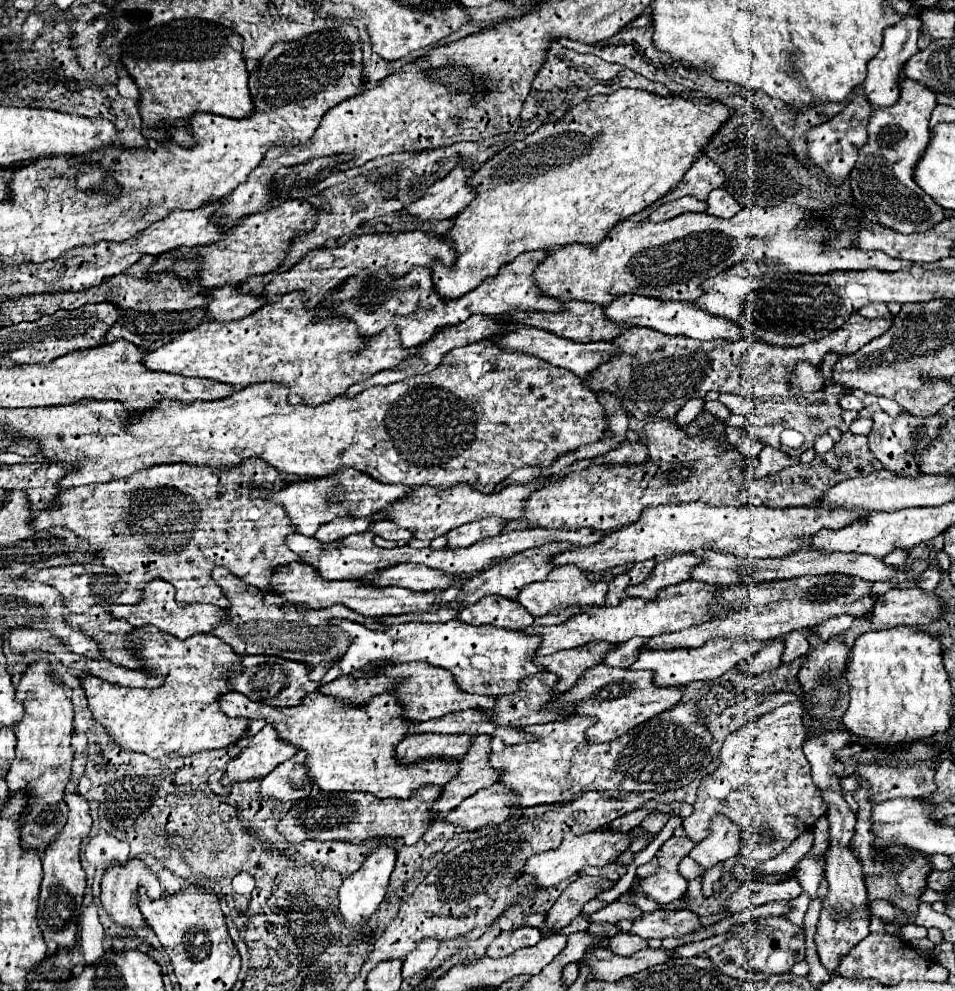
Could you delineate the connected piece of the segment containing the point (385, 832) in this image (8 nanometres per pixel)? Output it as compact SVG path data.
M423 786L417 788L411 798L407 800L399 800L399 798L387 798L387 800L379 800L369 792L323 792L323 790L315 790L319 792L319 796L309 796L299 800L295 806L291 806L287 810L287 814L279 820L277 824L277 832L285 836L287 842L305 842L305 840L341 840L341 842L351 842L351 844L363 844L367 840L373 838L401 838L405 844L415 844L425 828L427 822L431 820L431 814L427 814L427 806L431 806L431 802L439 796L439 786Z

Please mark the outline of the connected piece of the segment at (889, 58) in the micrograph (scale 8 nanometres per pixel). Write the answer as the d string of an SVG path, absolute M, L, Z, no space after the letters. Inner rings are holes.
M905 18L903 22L889 26L883 32L883 46L879 54L869 62L867 66L867 80L863 82L863 92L865 98L875 106L875 108L887 108L899 102L899 78L901 78L901 68L903 64L917 52L917 38L919 38L919 28L921 20L919 18Z

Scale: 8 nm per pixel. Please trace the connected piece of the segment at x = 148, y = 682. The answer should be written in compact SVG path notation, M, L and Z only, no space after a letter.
M79 656L77 666L81 666L81 670L87 672L87 674L93 674L97 678L103 678L103 680L119 684L119 686L135 686L135 688L143 688L143 686L155 688L155 686L159 686L159 678L147 678L139 670L115 666L107 660L93 660L93 658Z

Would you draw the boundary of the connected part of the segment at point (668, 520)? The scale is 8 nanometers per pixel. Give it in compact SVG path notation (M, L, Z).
M703 502L691 504L669 504L647 508L639 518L619 530L603 534L603 538L589 546L573 546L551 558L553 566L575 564L583 572L601 572L619 564L643 562L661 554L681 554L693 552L699 548L713 548L723 552L733 552L743 558L777 558L787 556L795 550L807 548L803 538L809 538L821 528L827 526L845 526L855 518L867 514L845 514L845 510L819 510L819 506L803 508L769 508L769 506L725 506L715 508Z

